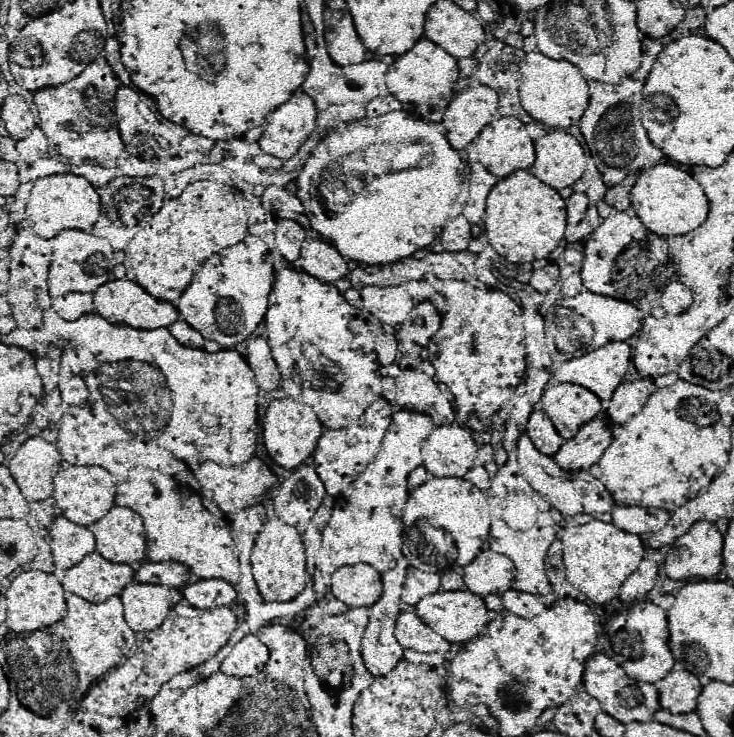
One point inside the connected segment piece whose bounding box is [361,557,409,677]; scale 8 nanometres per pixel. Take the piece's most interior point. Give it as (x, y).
(381, 652)

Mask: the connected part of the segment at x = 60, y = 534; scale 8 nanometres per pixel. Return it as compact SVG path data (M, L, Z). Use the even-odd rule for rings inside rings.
M57 517L51 535L53 535L51 555L55 559L57 569L69 569L89 553L91 531L83 525L71 523L65 517Z

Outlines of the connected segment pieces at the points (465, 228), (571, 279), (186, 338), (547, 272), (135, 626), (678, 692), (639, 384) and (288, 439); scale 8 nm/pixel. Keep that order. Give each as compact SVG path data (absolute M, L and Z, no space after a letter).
M459 215L455 219L449 219L441 233L441 245L445 247L445 251L459 253L467 249L469 243L471 243L471 233L469 233L469 223L465 221L465 217Z
M573 273L573 275L569 275L565 281L563 281L563 287L561 287L561 293L563 293L563 297L573 297L577 291L579 291L579 277Z
M177 319L175 325L173 325L169 331L171 331L171 335L175 337L175 341L181 343L181 345L199 349L199 347L203 347L203 343L205 343L205 341L201 339L201 335L199 335L197 331L193 331L193 327L189 327L183 319Z
M541 263L535 271L533 271L533 275L531 275L531 279L529 279L529 287L531 289L535 289L535 291L539 291L539 293L545 293L547 289L551 289L553 285L557 283L557 271L555 271L555 267L553 267L553 263Z
M133 581L121 591L125 621L131 631L147 633L165 621L169 597L167 589L153 583Z
M671 671L665 679L657 683L659 705L669 713L689 713L695 711L697 697L701 693L699 679L689 671Z
M649 377L627 379L621 383L621 387L617 387L613 397L609 399L605 413L613 423L623 423L625 419L637 415L645 407L649 395L653 395L655 391L657 387Z
M283 397L269 405L269 411L265 417L265 447L269 457L275 463L283 467L295 467L301 461L305 461L305 457L313 451L319 433L321 433L321 423L313 413L313 409L307 407L305 403L299 403L291 397Z

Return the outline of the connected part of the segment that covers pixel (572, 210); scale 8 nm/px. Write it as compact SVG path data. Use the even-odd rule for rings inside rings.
M573 193L569 197L569 201L567 201L567 221L569 221L569 227L575 227L581 221L587 205L589 205L589 199L587 199L585 193Z

